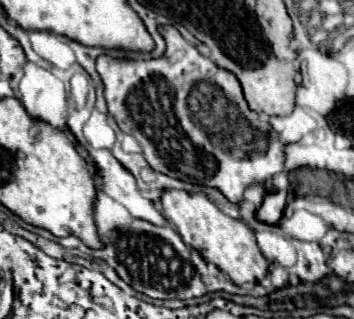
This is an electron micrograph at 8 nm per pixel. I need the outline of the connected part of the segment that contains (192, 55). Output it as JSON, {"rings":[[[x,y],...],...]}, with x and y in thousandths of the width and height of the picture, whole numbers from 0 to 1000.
{"rings":[[[452,82],[446,94],[458,119],[469,119],[469,157],[452,182],[356,188],[288,169],[271,188],[271,219],[294,257],[305,351],[322,364],[345,414],[390,439],[407,495],[441,539],[520,571],[616,589],[650,633],[678,633],[706,577],[740,577],[797,533],[802,451],[780,414],[751,382],[734,382],[729,357],[701,339],[678,257],[650,219],[610,207],[593,182],[571,176],[492,82]]]}

